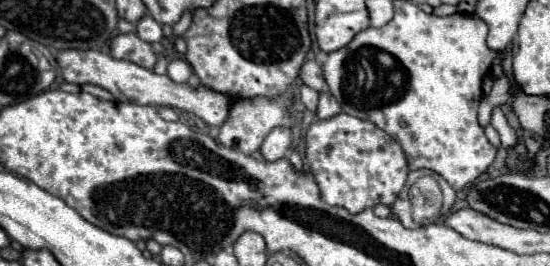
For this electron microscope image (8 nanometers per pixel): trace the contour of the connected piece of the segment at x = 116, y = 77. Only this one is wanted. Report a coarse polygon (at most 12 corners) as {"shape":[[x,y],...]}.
{"shape":[[61,50],[65,82],[95,84],[119,102],[171,106],[209,126],[233,98],[99,50]]}

